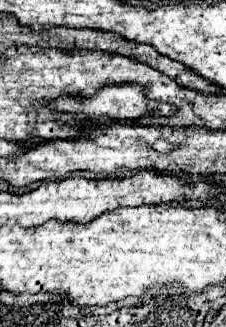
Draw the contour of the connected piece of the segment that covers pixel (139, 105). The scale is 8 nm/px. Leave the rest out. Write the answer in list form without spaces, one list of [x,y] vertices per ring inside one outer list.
[[[117,84],[105,86],[93,98],[71,98],[63,96],[55,104],[55,110],[81,112],[91,118],[113,118],[113,120],[135,120],[151,112],[159,116],[169,116],[173,108],[163,102],[153,102],[143,96],[143,88],[137,84]]]

